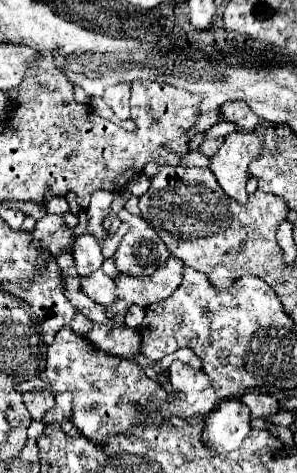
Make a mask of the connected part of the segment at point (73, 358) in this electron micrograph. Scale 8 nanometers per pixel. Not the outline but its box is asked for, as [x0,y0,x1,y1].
[45,329,167,447]

